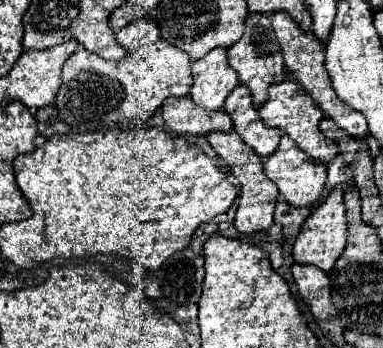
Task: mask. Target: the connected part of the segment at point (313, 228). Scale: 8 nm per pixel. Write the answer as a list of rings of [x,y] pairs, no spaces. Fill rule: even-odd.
[[[334,187],[330,191],[330,195],[312,211],[312,215],[304,221],[292,255],[296,263],[304,263],[304,265],[316,265],[324,271],[330,271],[334,267],[334,261],[338,255],[342,255],[342,249],[346,245],[346,229],[348,229],[348,221],[346,221],[346,207],[342,201],[344,189],[342,187]]]

